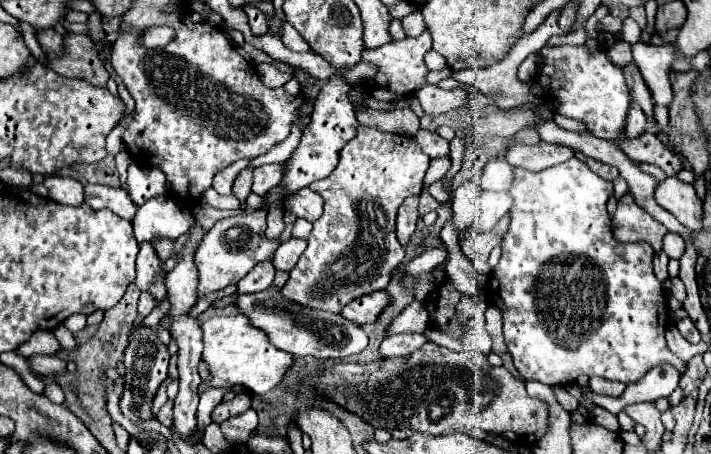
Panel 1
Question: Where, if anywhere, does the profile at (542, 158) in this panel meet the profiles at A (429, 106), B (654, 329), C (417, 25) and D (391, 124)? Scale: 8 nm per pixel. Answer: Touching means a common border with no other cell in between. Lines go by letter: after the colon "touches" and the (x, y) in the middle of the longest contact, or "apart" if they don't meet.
A: apart
B: touches (544, 167)
C: apart
D: apart

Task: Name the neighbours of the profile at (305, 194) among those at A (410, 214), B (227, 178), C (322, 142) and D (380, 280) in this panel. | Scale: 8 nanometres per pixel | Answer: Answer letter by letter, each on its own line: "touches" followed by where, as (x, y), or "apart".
A: apart
B: apart
C: touches (296, 191)
D: touches (321, 197)

